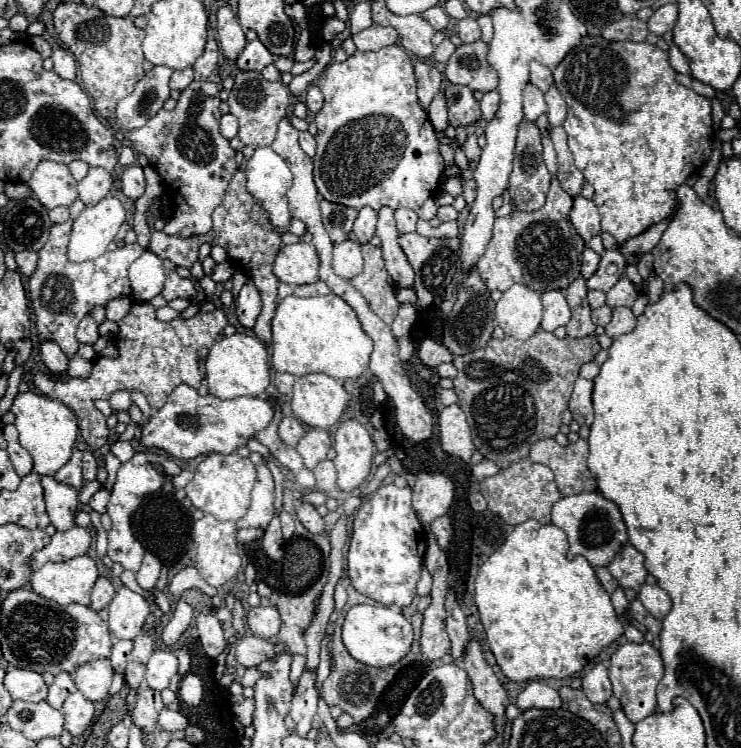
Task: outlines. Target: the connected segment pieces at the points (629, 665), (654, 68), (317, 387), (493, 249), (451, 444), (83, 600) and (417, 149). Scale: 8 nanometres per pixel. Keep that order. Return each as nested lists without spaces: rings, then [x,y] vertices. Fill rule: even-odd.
[[[626,642],[612,654],[608,674],[614,686],[614,696],[622,702],[622,708],[630,722],[636,724],[646,716],[650,716],[652,712],[656,712],[656,686],[662,678],[662,672],[664,672],[664,664],[660,652],[648,642],[644,644]]]
[[[584,36],[584,40],[580,40],[580,44],[576,48],[572,48],[572,52],[568,52],[568,56],[554,68],[554,82],[556,82],[562,98],[566,100],[566,106],[568,106],[568,118],[564,122],[564,130],[568,134],[568,146],[574,154],[576,168],[594,186],[594,198],[592,200],[598,206],[600,216],[602,216],[602,232],[612,234],[618,240],[618,244],[642,234],[652,224],[658,224],[664,218],[668,218],[672,214],[674,204],[678,202],[676,188],[682,186],[690,174],[698,172],[708,162],[708,158],[712,154],[714,128],[712,128],[710,100],[706,96],[696,94],[692,88],[684,88],[684,86],[676,84],[674,76],[676,76],[676,70],[670,66],[668,54],[662,52],[658,46],[652,46],[648,42],[610,42],[610,40],[604,40],[602,36]]]
[[[306,374],[296,378],[292,392],[294,416],[312,428],[334,426],[348,404],[348,394],[336,378],[326,374]]]
[[[552,178],[546,204],[540,210],[512,210],[510,218],[496,218],[494,236],[476,266],[476,272],[484,280],[486,288],[504,292],[518,282],[536,292],[566,290],[568,284],[580,276],[580,256],[586,248],[586,242],[578,238],[570,222],[570,208],[572,196],[560,188],[556,178]]]
[[[458,404],[446,406],[438,415],[440,443],[442,448],[464,462],[468,462],[474,454],[474,444],[470,436],[470,428],[466,424],[466,416]]]
[[[78,556],[66,562],[48,562],[30,578],[32,590],[56,604],[90,606],[90,590],[98,578],[98,568],[90,556]]]
[[[392,44],[386,46],[378,52],[360,52],[356,50],[346,62],[330,62],[328,68],[322,72],[322,76],[318,78],[318,88],[324,94],[324,108],[316,114],[316,126],[318,126],[318,134],[316,134],[316,156],[314,156],[314,182],[316,188],[320,192],[322,198],[336,202],[336,204],[344,204],[344,206],[352,206],[352,208],[364,208],[370,206],[374,210],[380,210],[382,206],[390,206],[390,208],[410,208],[410,210],[418,210],[426,198],[430,198],[432,194],[436,194],[438,190],[438,178],[444,170],[444,160],[438,152],[438,138],[436,138],[436,130],[432,128],[426,110],[418,104],[416,98],[416,76],[414,76],[414,62],[412,58],[406,54],[404,48]]]

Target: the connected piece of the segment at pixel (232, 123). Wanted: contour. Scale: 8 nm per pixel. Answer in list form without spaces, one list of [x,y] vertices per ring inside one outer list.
[[[224,114],[220,118],[220,132],[222,132],[224,138],[232,140],[236,136],[236,132],[238,132],[238,120],[232,114]]]

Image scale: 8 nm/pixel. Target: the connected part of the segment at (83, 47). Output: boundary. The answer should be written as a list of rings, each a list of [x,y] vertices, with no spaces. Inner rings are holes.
[[[60,2],[54,10],[54,30],[78,62],[82,88],[92,98],[96,112],[102,118],[114,118],[116,104],[122,96],[132,94],[136,82],[144,76],[144,54],[140,48],[144,30],[134,26],[132,18],[108,16],[100,8],[82,2]]]

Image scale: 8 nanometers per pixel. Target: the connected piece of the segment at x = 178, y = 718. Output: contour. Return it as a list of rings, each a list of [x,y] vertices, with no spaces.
[[[162,710],[158,716],[158,724],[162,726],[162,730],[166,732],[176,732],[176,730],[186,730],[188,728],[188,720],[180,714],[180,712],[172,712],[172,710]]]

